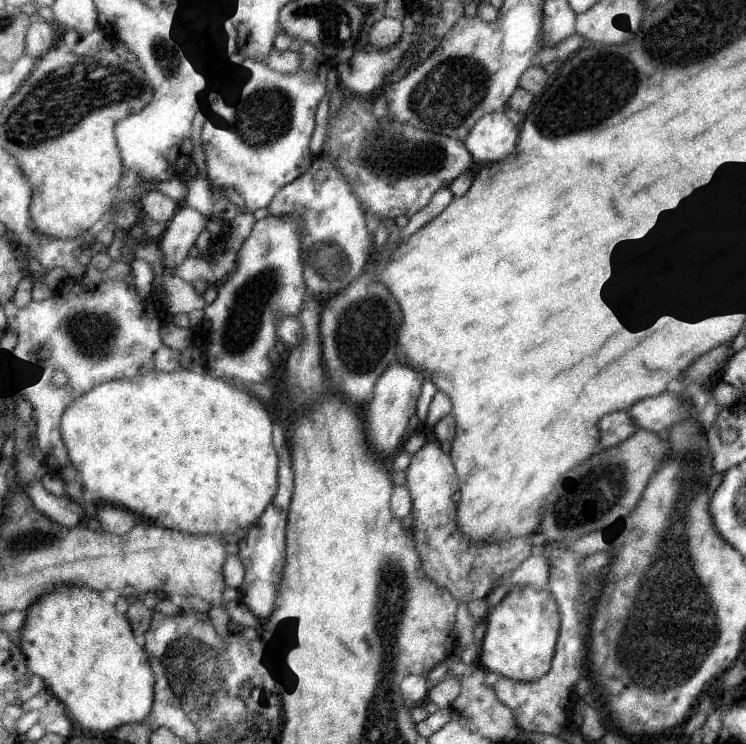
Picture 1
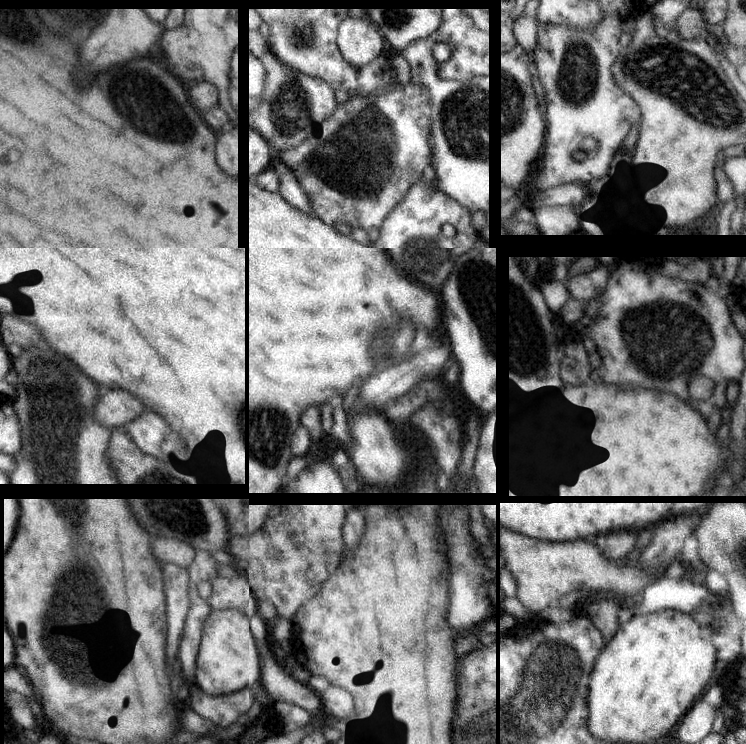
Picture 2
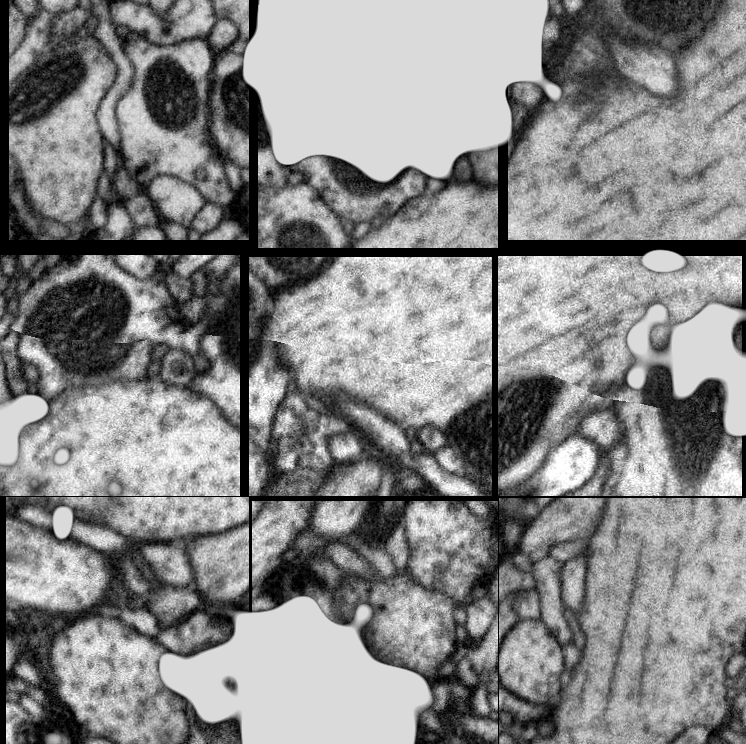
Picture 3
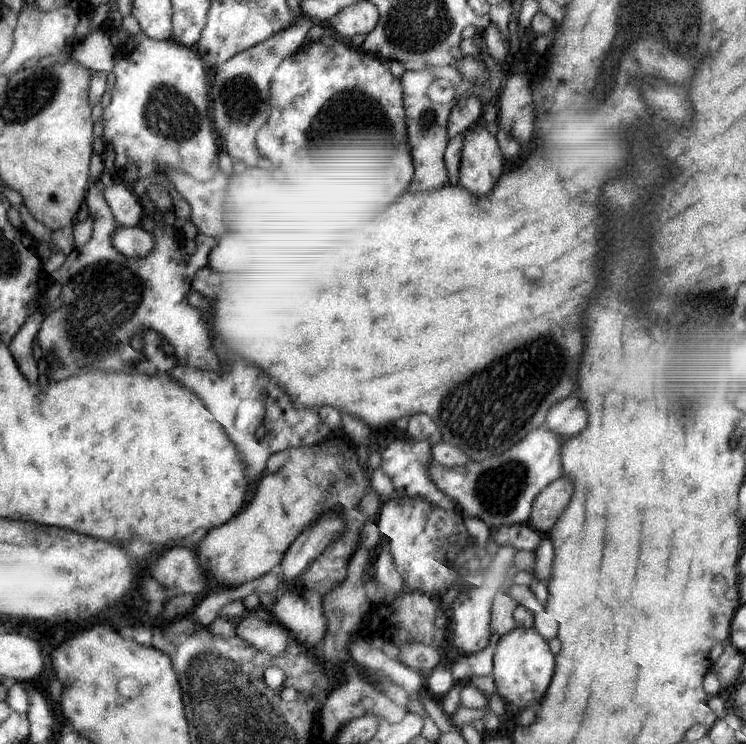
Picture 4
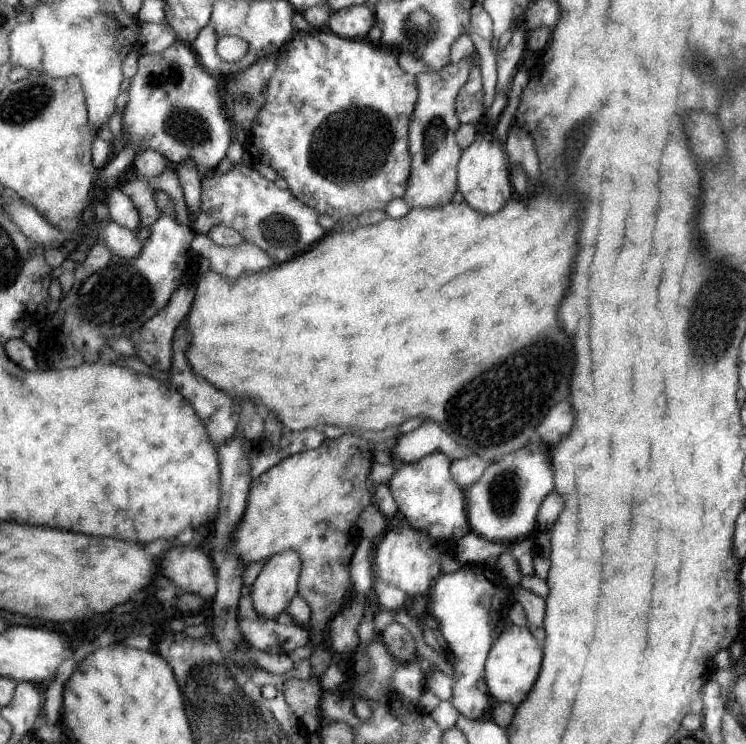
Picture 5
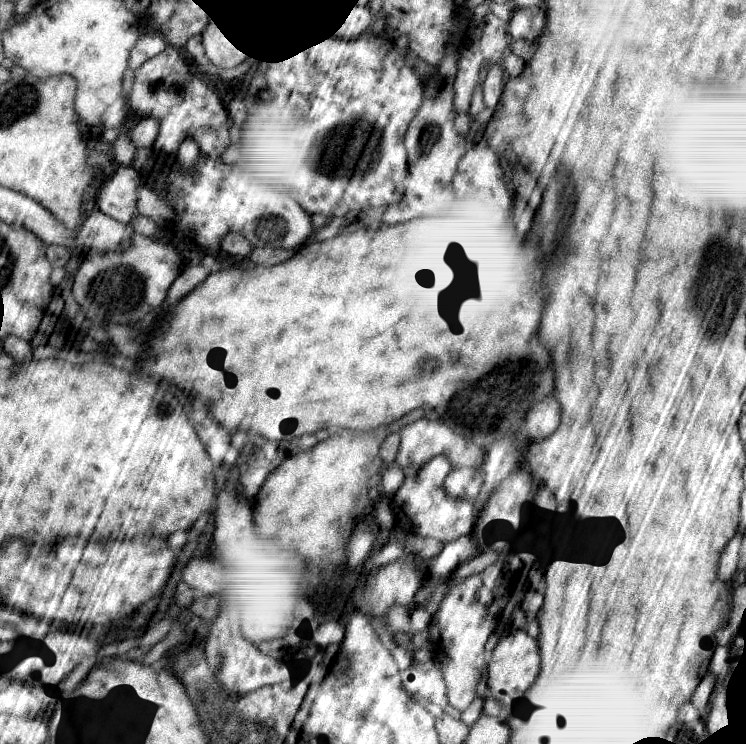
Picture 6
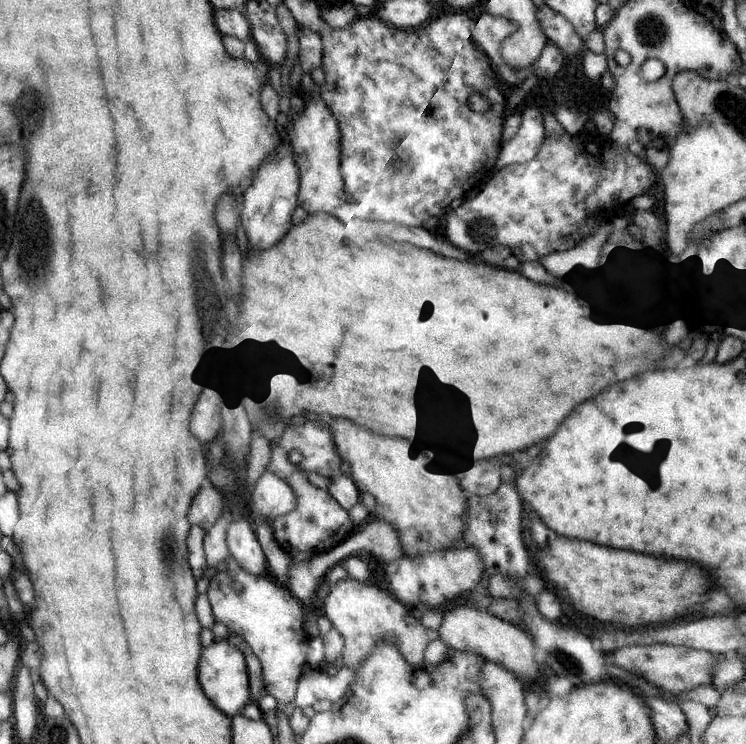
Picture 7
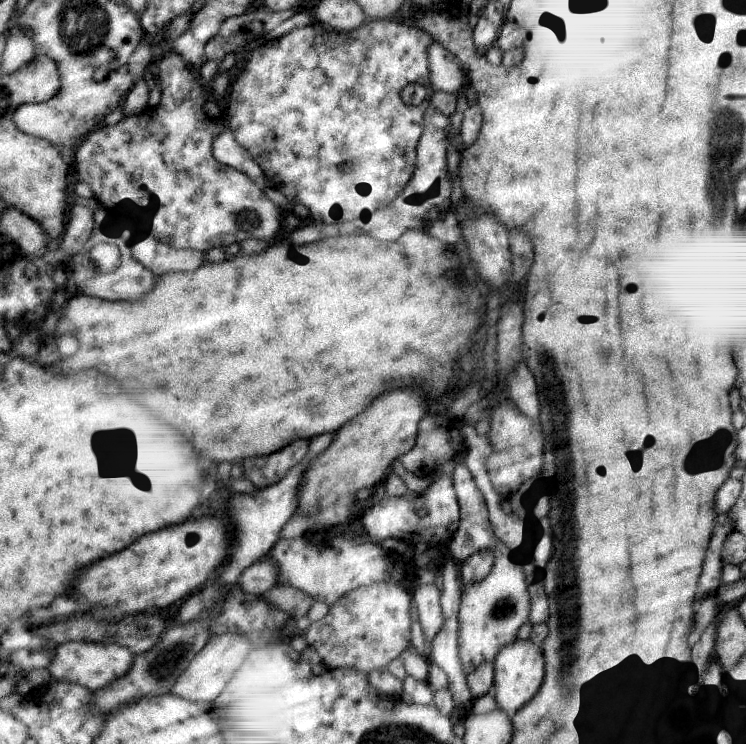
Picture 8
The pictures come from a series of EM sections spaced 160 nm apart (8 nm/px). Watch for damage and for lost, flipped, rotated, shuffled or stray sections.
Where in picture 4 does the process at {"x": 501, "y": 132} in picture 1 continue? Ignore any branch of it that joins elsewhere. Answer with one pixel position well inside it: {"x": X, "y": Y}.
{"x": 480, "y": 166}

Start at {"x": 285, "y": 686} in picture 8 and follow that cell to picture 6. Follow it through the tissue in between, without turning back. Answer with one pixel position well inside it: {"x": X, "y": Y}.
{"x": 359, "y": 707}

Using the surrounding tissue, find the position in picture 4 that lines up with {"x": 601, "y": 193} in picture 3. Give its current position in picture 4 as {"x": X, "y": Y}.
{"x": 593, "y": 198}

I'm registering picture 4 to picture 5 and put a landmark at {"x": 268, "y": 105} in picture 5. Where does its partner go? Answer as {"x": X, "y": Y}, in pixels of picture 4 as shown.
{"x": 261, "y": 100}

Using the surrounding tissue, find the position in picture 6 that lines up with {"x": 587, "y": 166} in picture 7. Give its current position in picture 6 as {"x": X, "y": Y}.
{"x": 153, "y": 160}

